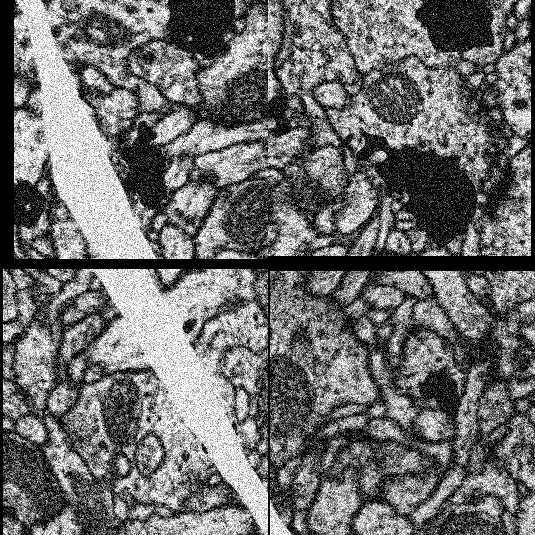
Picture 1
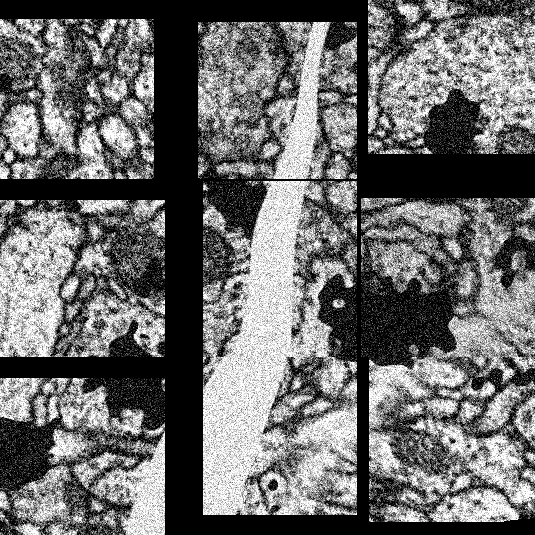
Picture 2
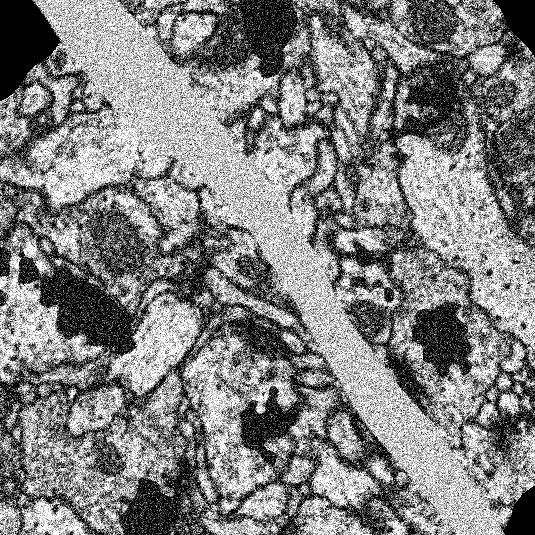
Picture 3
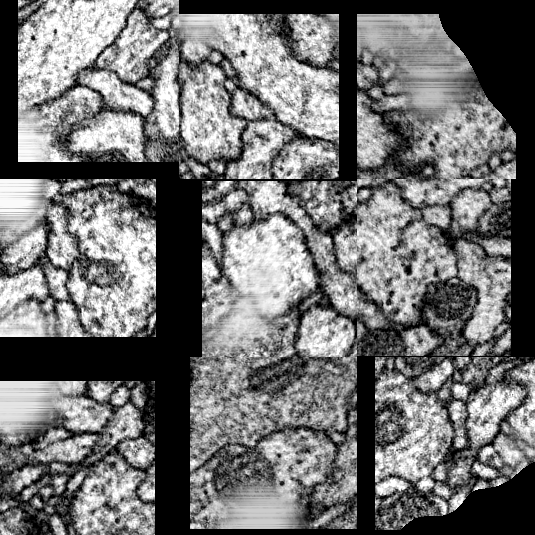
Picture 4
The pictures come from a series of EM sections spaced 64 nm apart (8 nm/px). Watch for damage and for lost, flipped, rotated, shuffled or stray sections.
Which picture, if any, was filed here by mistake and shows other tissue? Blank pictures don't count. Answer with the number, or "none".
none

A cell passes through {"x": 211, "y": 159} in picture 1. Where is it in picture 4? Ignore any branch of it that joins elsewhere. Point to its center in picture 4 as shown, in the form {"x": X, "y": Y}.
{"x": 69, "y": 326}

